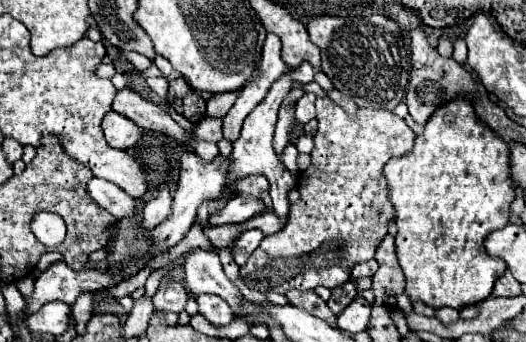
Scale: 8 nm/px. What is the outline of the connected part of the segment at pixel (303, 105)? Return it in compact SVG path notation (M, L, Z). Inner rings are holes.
M304 95L302 99L298 99L296 103L296 121L298 123L308 123L310 119L316 117L316 109L314 109L314 95Z

